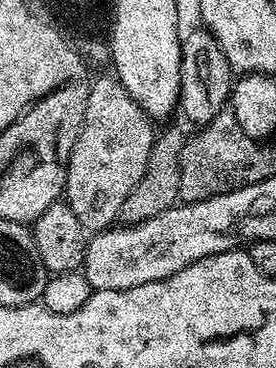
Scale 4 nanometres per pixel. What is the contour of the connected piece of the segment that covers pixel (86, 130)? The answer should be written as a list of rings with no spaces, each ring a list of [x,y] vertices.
[[[117,76],[93,78],[90,81],[86,120],[79,131],[75,145],[71,149],[70,160],[66,165],[66,187],[64,200],[72,207],[76,219],[88,231],[101,231],[111,228],[119,220],[118,212],[124,199],[132,194],[132,189],[140,183],[148,163],[149,153],[153,149],[156,138],[155,122],[128,95],[128,91]]]

